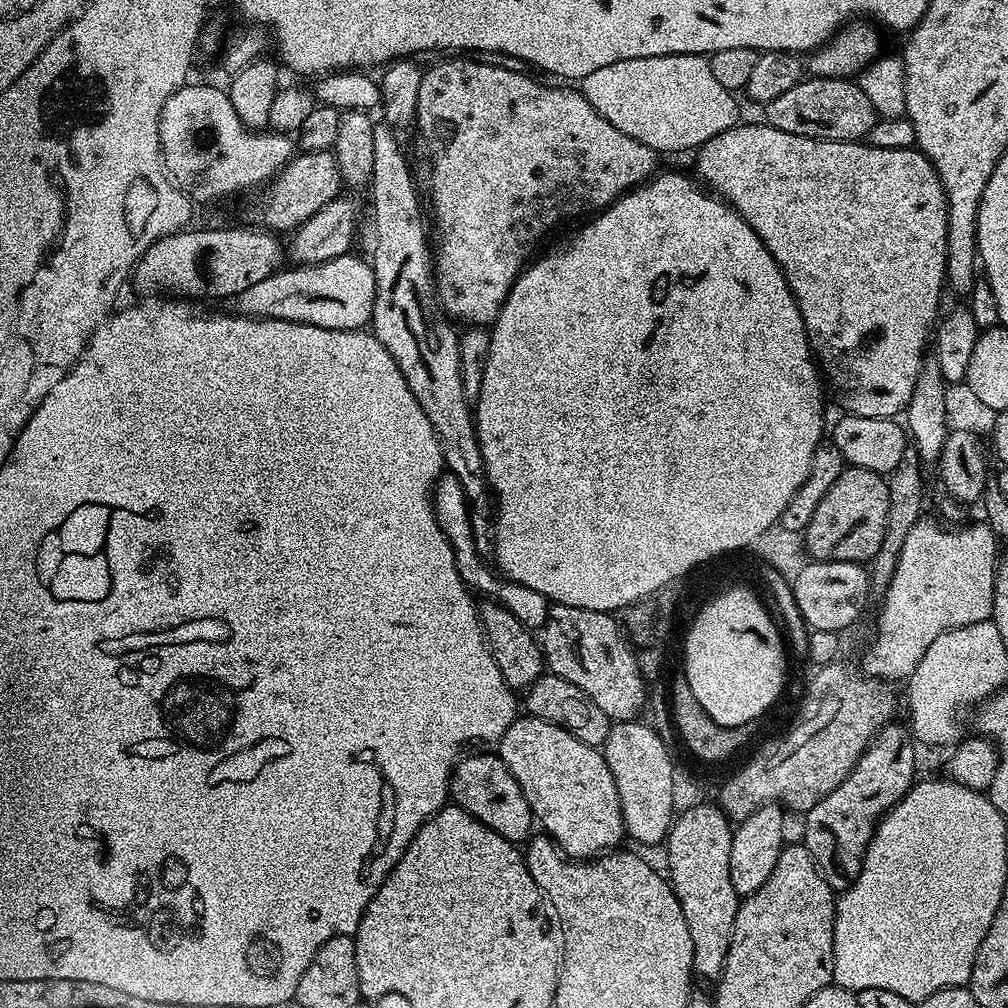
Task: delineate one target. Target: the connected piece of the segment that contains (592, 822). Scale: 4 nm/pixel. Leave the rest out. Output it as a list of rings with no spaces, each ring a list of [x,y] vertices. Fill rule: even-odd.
[[[520,714],[510,722],[506,734],[502,734],[498,741],[498,755],[522,788],[526,802],[530,804],[530,810],[535,816],[535,823],[548,831],[545,833],[565,856],[587,861],[589,858],[609,853],[615,849],[612,847],[620,839],[625,839],[618,786],[614,774],[610,774],[610,766],[606,766],[606,758],[600,748],[586,746],[586,742],[574,738],[574,734],[562,730],[562,726],[554,726],[554,722]]]

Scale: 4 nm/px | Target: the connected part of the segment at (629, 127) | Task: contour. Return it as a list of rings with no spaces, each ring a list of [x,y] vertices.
[[[670,54],[614,62],[594,70],[594,74],[586,74],[582,81],[582,91],[586,102],[590,102],[590,106],[594,106],[594,110],[598,110],[598,114],[602,114],[610,126],[618,126],[622,134],[630,134],[630,138],[650,146],[658,154],[684,152],[687,148],[695,150],[714,138],[714,134],[733,128],[741,119],[736,109],[737,97],[714,79],[707,59],[694,54]]]

